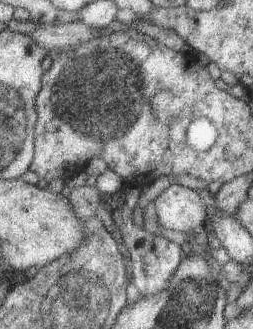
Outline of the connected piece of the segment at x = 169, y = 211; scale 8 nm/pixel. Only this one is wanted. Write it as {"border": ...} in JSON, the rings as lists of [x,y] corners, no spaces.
{"border":[[[172,184],[154,200],[159,225],[170,231],[190,233],[202,230],[207,213],[199,191]]]}

